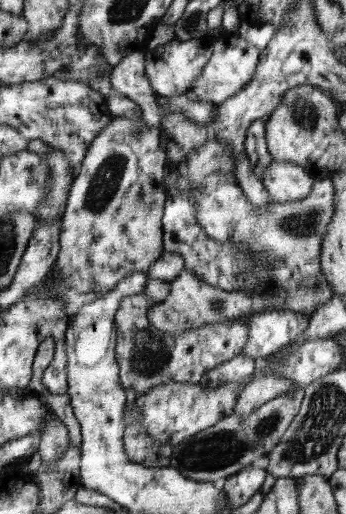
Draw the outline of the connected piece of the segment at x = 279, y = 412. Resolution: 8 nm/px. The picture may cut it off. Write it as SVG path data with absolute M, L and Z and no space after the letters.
M303 387L283 392L262 407L256 408L246 418L231 414L214 427L190 436L188 440L173 446L169 466L182 476L202 483L216 483L238 473L254 460L268 456L272 448L278 445L292 420L299 414L304 393Z

